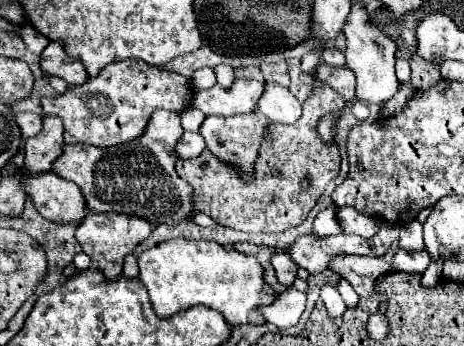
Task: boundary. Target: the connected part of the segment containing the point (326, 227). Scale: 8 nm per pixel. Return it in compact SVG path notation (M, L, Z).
M334 204L324 208L324 210L320 210L316 220L314 220L314 234L318 234L318 236L342 234L344 230L340 228L340 222L336 220L336 212L338 212L338 208Z

